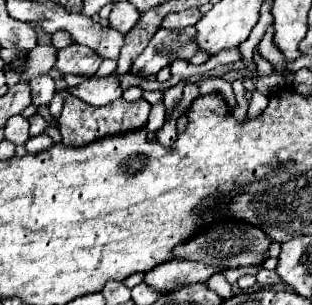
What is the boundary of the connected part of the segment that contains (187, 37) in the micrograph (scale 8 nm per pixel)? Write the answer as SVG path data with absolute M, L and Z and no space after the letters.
M195 27L185 29L159 29L149 41L145 51L133 61L131 73L149 77L157 75L165 65L171 65L175 59L191 59L197 51Z

